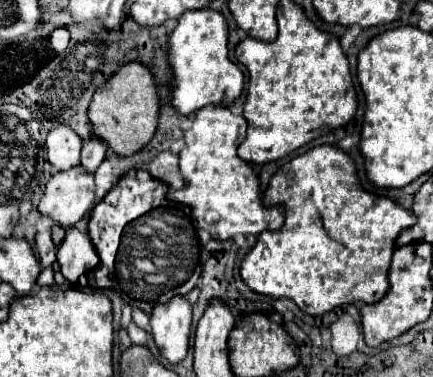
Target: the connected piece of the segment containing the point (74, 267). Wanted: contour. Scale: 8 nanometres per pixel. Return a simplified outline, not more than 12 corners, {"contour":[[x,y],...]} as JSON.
{"contour":[[68,229],[58,247],[62,275],[76,283],[98,265],[88,233]]}

